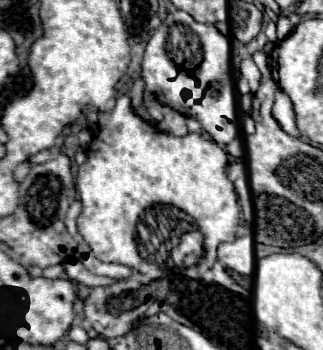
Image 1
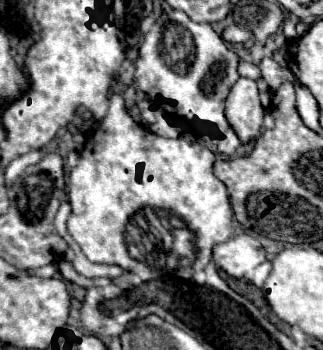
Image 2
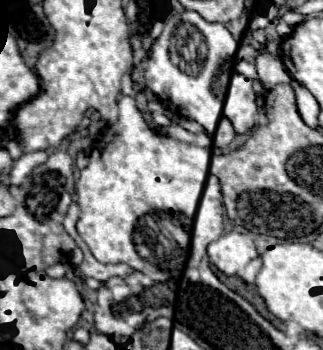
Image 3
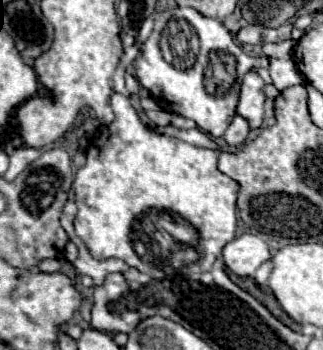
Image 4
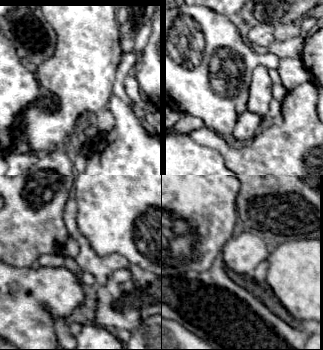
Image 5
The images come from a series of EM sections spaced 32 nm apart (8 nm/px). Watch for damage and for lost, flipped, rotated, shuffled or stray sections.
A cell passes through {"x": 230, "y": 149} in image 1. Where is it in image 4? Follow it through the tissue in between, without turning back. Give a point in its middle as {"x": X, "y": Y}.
{"x": 236, "y": 135}

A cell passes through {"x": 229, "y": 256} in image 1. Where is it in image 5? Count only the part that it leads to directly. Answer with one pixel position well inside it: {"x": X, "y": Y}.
{"x": 242, "y": 254}

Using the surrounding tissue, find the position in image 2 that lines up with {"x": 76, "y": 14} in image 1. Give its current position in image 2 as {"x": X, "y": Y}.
{"x": 67, "y": 15}

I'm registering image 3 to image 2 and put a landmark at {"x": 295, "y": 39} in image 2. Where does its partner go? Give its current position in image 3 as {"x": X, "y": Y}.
{"x": 285, "y": 36}

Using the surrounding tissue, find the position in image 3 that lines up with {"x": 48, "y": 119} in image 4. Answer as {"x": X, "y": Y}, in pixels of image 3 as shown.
{"x": 55, "y": 121}

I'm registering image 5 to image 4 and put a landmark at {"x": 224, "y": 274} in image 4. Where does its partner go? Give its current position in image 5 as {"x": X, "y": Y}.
{"x": 220, "y": 273}

